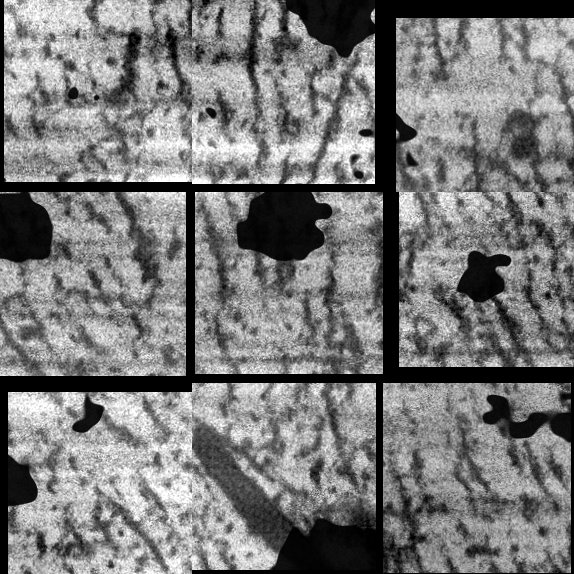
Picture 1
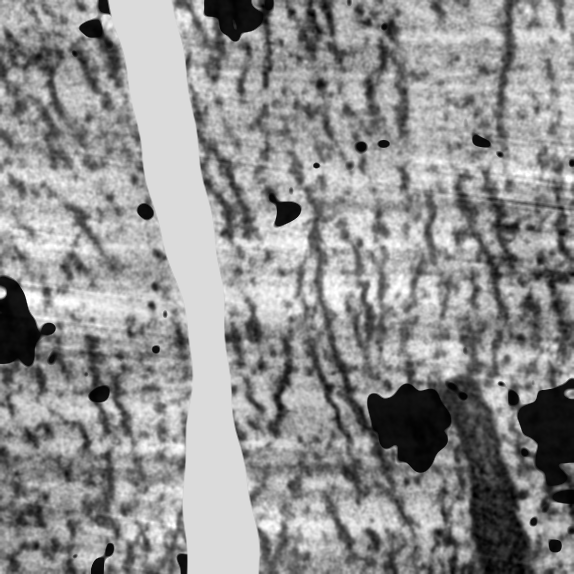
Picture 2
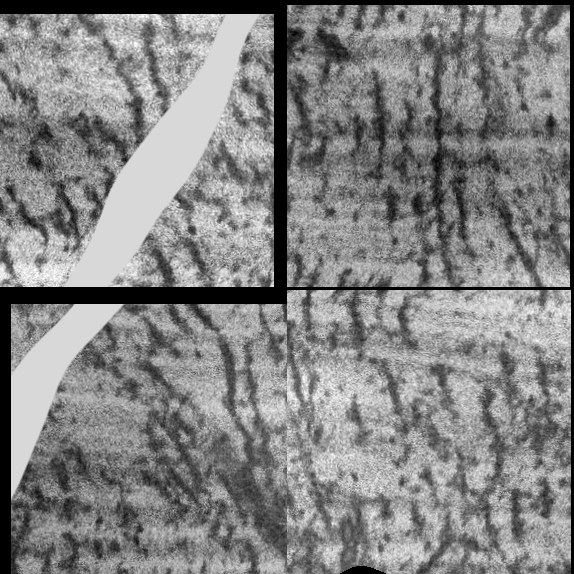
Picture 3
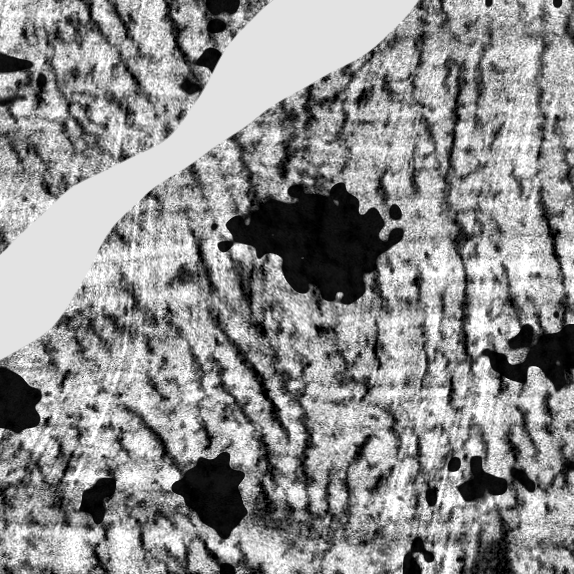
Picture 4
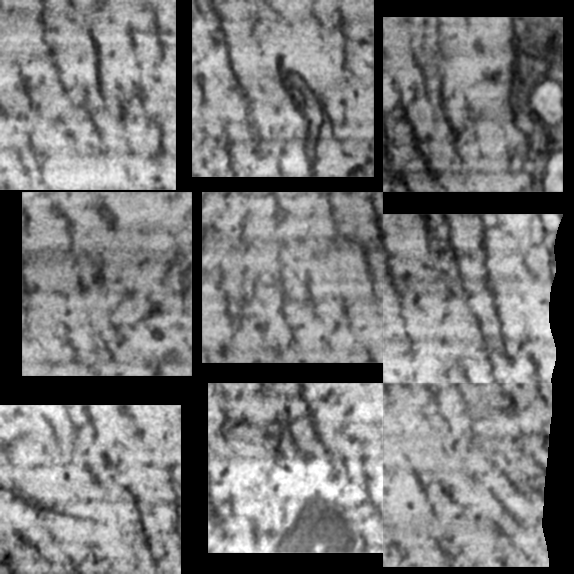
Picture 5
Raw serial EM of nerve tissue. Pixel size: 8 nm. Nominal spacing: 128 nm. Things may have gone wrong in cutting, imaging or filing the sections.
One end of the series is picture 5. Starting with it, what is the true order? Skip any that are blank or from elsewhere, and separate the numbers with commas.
5, 1, 3, 4, 2

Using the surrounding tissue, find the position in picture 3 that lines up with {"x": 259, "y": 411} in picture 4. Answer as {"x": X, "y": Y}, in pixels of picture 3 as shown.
{"x": 241, "y": 395}

